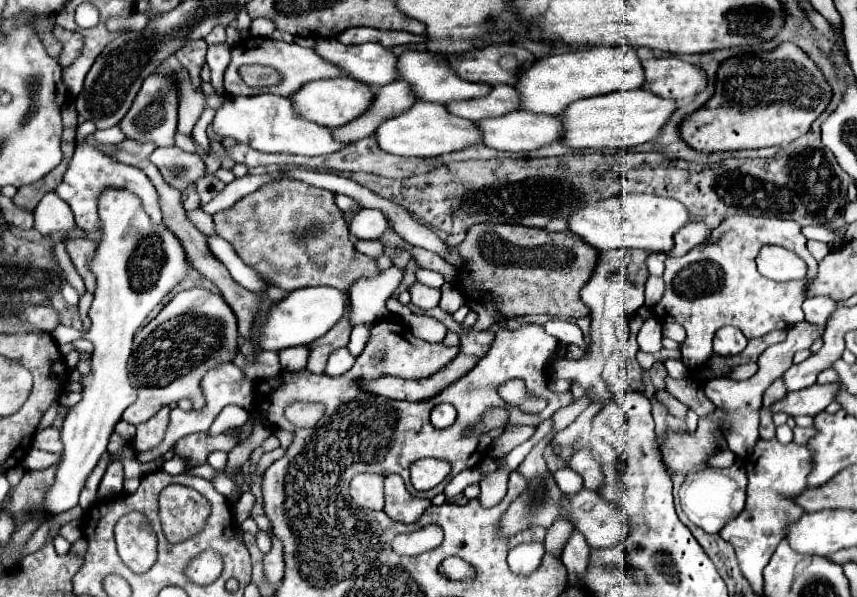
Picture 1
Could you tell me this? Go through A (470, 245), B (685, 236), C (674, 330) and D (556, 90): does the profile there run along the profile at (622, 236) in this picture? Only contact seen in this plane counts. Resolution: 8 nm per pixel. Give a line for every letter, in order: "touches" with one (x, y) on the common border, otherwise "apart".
A: touches (583, 240)
B: touches (674, 235)
C: apart
D: apart

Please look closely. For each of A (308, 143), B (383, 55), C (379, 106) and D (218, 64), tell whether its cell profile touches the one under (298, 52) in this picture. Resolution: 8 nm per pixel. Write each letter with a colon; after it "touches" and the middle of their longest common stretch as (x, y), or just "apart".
A: touches (259, 93)
B: touches (329, 60)
C: apart
D: touches (224, 72)

